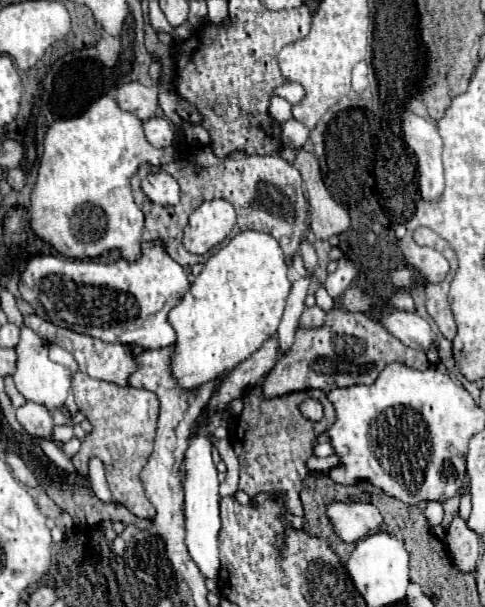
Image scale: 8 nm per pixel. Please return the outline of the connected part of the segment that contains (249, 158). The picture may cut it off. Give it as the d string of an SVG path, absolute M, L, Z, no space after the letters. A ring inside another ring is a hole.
M203 145L193 147L191 155L189 151L179 153L179 157L167 165L167 173L171 173L181 187L181 205L173 207L169 215L161 215L161 207L153 205L141 189L133 189L133 195L135 203L145 213L143 239L147 243L159 241L165 247L167 255L175 259L179 265L205 263L205 257L195 259L191 253L183 249L181 237L187 217L207 199L225 199L235 207L237 233L245 229L271 233L279 241L287 261L291 261L291 257L299 251L299 243L307 231L307 201L303 197L303 181L301 173L279 155L249 155L245 151L233 151L231 155L219 159L213 155L211 145ZM197 165L205 171L197 171Z

